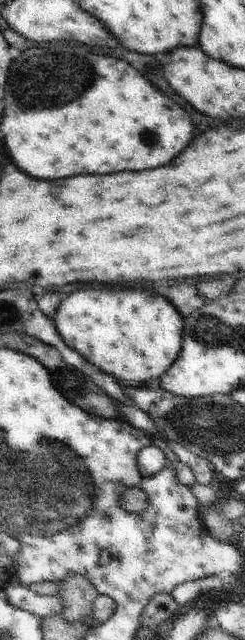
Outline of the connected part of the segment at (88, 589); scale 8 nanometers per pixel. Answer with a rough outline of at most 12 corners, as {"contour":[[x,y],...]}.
{"contour":[[83,575],[60,583],[64,621],[92,622],[99,591]]}

